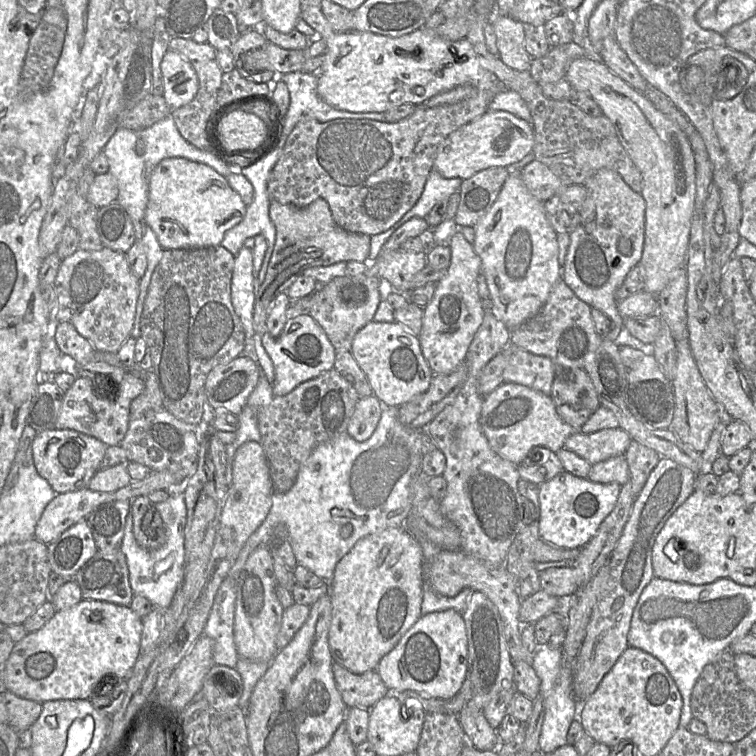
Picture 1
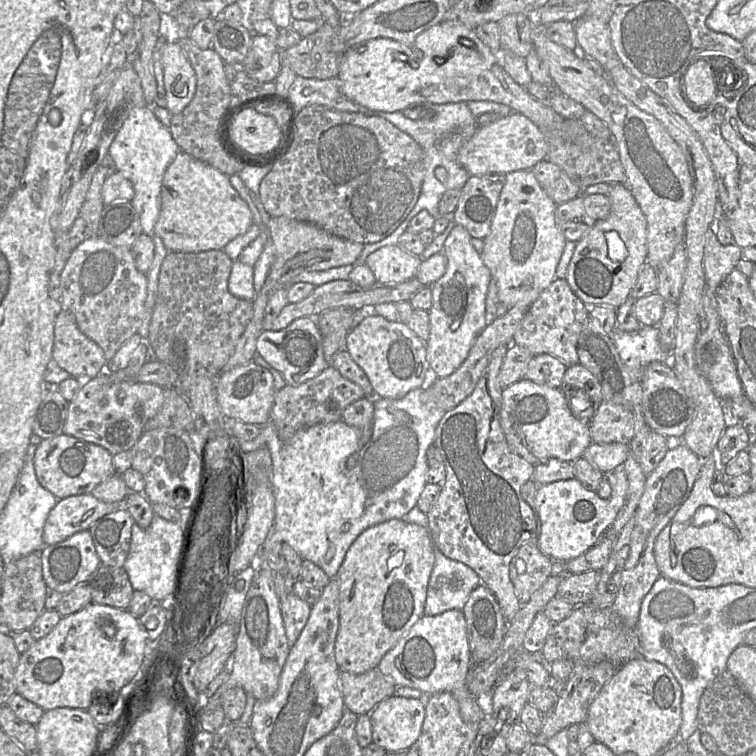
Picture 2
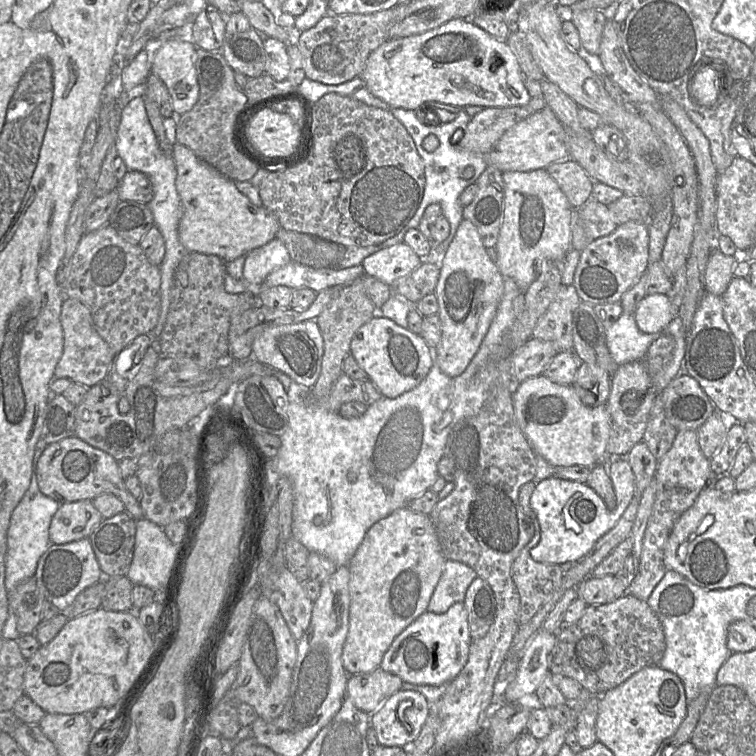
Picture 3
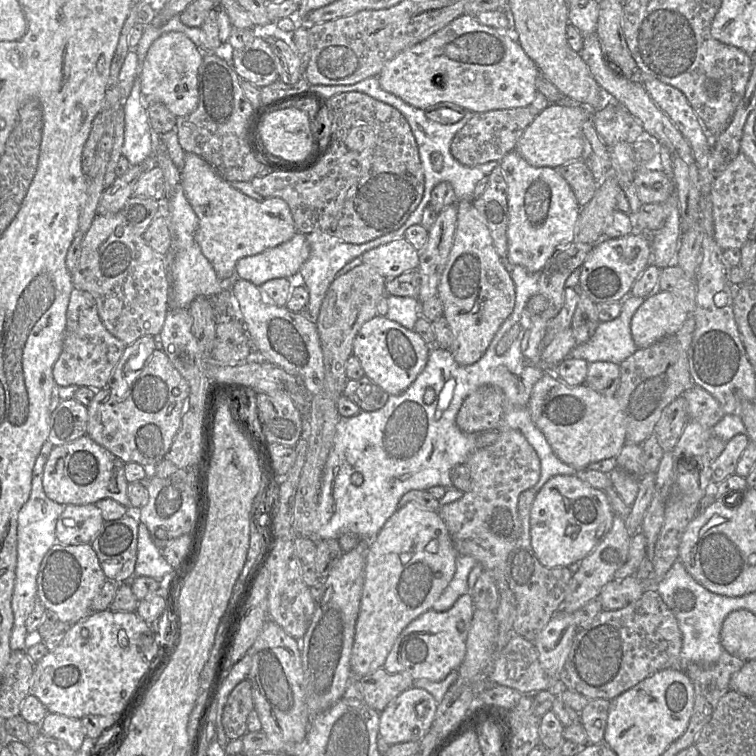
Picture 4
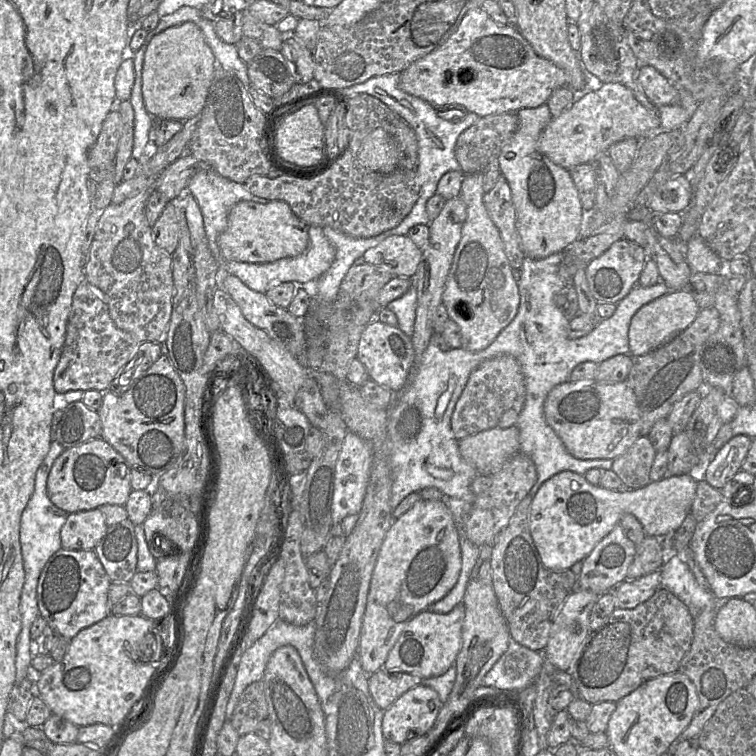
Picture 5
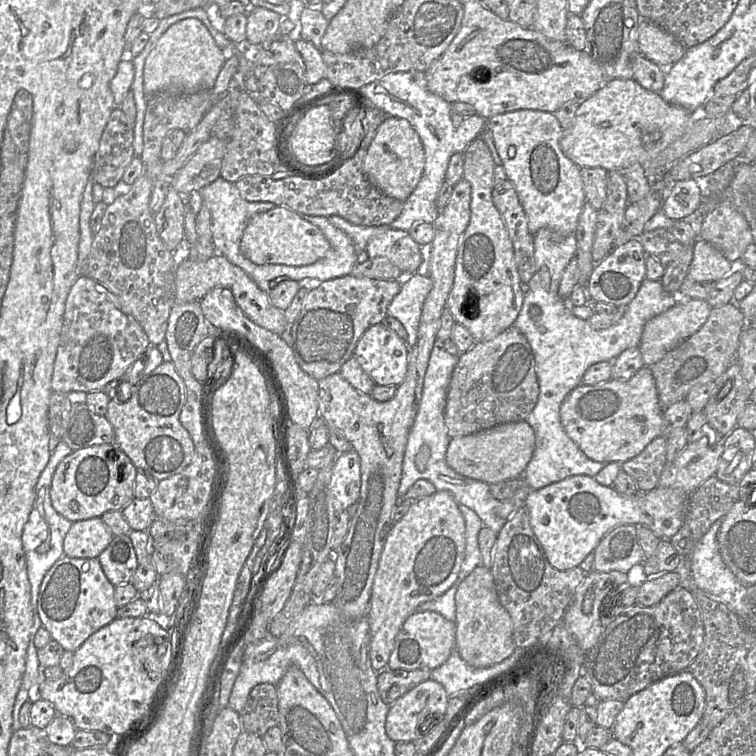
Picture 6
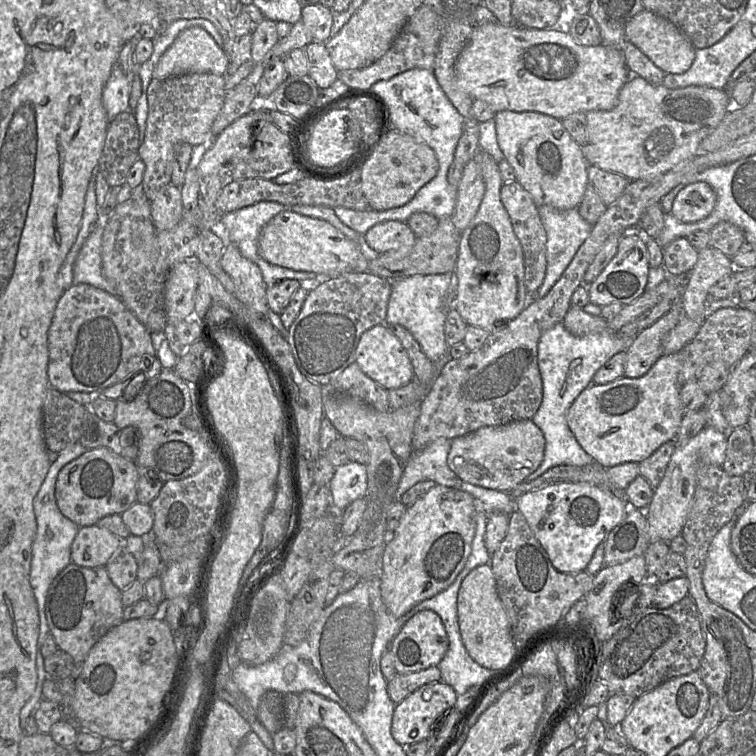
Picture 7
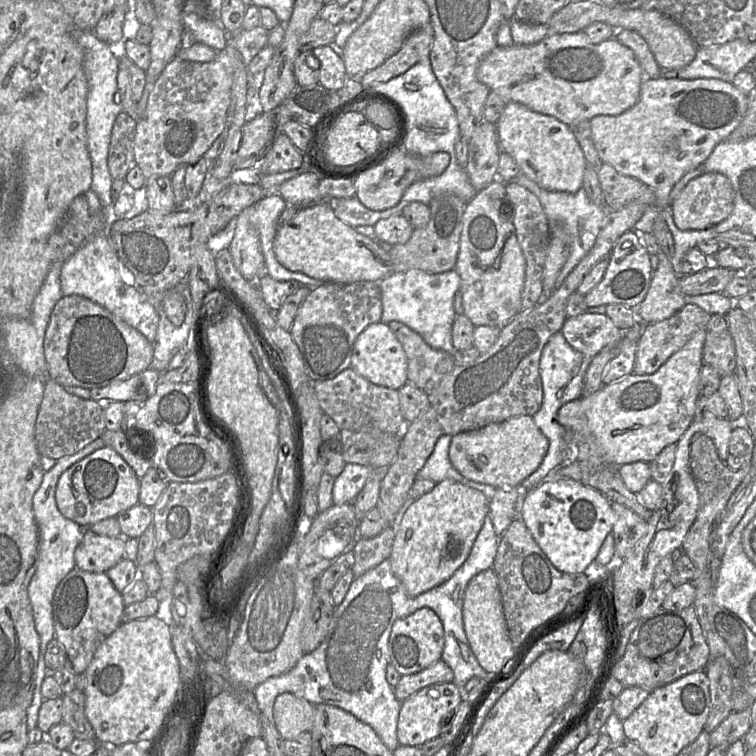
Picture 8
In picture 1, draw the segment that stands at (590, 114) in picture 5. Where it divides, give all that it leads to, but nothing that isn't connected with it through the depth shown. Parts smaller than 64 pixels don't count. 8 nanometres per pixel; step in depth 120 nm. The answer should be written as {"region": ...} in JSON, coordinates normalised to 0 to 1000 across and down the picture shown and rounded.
{"region":[[[644,147],[593,179],[579,196],[573,224],[589,235],[615,238],[644,222],[684,216],[704,201],[705,193],[704,165],[669,147]]]}

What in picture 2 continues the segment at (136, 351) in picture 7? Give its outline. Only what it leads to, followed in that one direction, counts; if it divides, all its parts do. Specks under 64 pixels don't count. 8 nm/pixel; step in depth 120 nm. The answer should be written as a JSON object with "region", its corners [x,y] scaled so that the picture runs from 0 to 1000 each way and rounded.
{"region":[[[85,409],[71,429],[70,478],[98,500],[126,500],[140,489],[136,463],[103,434],[98,417]]]}

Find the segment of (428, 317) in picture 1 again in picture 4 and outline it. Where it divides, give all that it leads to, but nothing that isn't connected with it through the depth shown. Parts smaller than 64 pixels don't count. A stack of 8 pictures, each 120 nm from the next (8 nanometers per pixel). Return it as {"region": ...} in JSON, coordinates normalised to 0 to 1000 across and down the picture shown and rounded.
{"region":[[[624,265],[604,267],[604,298],[591,349],[579,376],[578,392],[586,405],[586,419],[598,439],[594,460],[601,476],[610,484],[624,483],[643,466],[664,427],[675,418],[681,405],[681,378],[675,364],[675,352],[657,336],[648,306]]]}

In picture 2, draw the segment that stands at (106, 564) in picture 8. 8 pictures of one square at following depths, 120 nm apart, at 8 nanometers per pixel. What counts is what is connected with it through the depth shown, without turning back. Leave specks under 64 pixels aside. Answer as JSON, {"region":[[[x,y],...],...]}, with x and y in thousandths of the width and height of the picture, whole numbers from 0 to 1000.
{"region":[[[120,652],[77,660],[58,692],[57,720],[75,720],[102,704],[116,701],[127,688],[159,672],[167,672],[165,660],[140,665],[127,660]]]}

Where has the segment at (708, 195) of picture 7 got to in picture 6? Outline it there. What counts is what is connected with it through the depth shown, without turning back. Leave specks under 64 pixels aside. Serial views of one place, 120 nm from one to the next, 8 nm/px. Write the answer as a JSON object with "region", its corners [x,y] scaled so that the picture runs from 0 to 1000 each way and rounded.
{"region":[[[919,238],[896,239],[886,246],[874,279],[888,290],[902,290],[918,284],[930,267],[927,250]]]}

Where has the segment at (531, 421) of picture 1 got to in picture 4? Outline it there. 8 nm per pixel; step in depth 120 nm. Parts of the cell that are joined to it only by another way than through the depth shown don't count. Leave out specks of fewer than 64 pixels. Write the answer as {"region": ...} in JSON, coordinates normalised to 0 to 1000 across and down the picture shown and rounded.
{"region":[[[722,492],[706,509],[700,545],[733,601],[763,622],[775,622],[782,612],[815,606],[827,589],[827,549],[815,526],[799,524],[774,508],[751,511],[731,492]]]}

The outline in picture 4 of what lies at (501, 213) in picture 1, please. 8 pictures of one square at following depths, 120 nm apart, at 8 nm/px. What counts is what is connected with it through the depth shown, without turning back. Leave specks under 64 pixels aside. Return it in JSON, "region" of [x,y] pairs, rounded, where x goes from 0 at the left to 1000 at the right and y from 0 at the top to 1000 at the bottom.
{"region":[[[681,198],[671,202],[659,217],[671,243],[672,300],[671,351],[690,352],[713,361],[738,327],[759,320],[759,302],[767,272],[741,229],[728,221],[705,221]]]}

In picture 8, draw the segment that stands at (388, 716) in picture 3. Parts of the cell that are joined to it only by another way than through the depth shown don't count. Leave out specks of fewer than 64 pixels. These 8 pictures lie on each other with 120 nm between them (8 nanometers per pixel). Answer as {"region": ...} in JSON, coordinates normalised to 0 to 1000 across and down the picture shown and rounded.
{"region":[[[578,903],[563,907],[530,929],[526,948],[525,975],[529,985],[556,988],[578,976],[587,962],[595,959],[603,938],[611,929],[607,910],[599,903]]]}

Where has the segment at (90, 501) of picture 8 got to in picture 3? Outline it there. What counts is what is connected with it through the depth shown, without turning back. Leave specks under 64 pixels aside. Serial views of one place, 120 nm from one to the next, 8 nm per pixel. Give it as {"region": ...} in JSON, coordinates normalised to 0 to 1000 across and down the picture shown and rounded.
{"region":[[[102,577],[87,578],[61,590],[49,610],[49,636],[53,649],[79,667],[123,661],[135,652],[148,652],[163,664],[165,676],[175,685],[179,688],[190,685],[184,661],[179,660],[165,643],[156,610]]]}

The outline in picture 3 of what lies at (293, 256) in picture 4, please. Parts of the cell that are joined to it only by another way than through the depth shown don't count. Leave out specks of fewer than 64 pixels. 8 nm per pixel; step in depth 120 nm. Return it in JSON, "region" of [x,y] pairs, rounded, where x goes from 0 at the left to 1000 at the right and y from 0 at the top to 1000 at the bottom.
{"region":[[[362,315],[327,336],[321,368],[332,376],[345,377],[358,360],[384,347],[385,340],[377,323],[368,315]]]}

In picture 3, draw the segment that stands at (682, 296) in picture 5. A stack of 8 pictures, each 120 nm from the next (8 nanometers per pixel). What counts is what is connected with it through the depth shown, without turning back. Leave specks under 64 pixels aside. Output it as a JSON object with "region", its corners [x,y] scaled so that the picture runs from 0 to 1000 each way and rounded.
{"region":[[[857,389],[845,401],[839,421],[845,437],[861,442],[878,438],[894,421],[881,389]]]}

